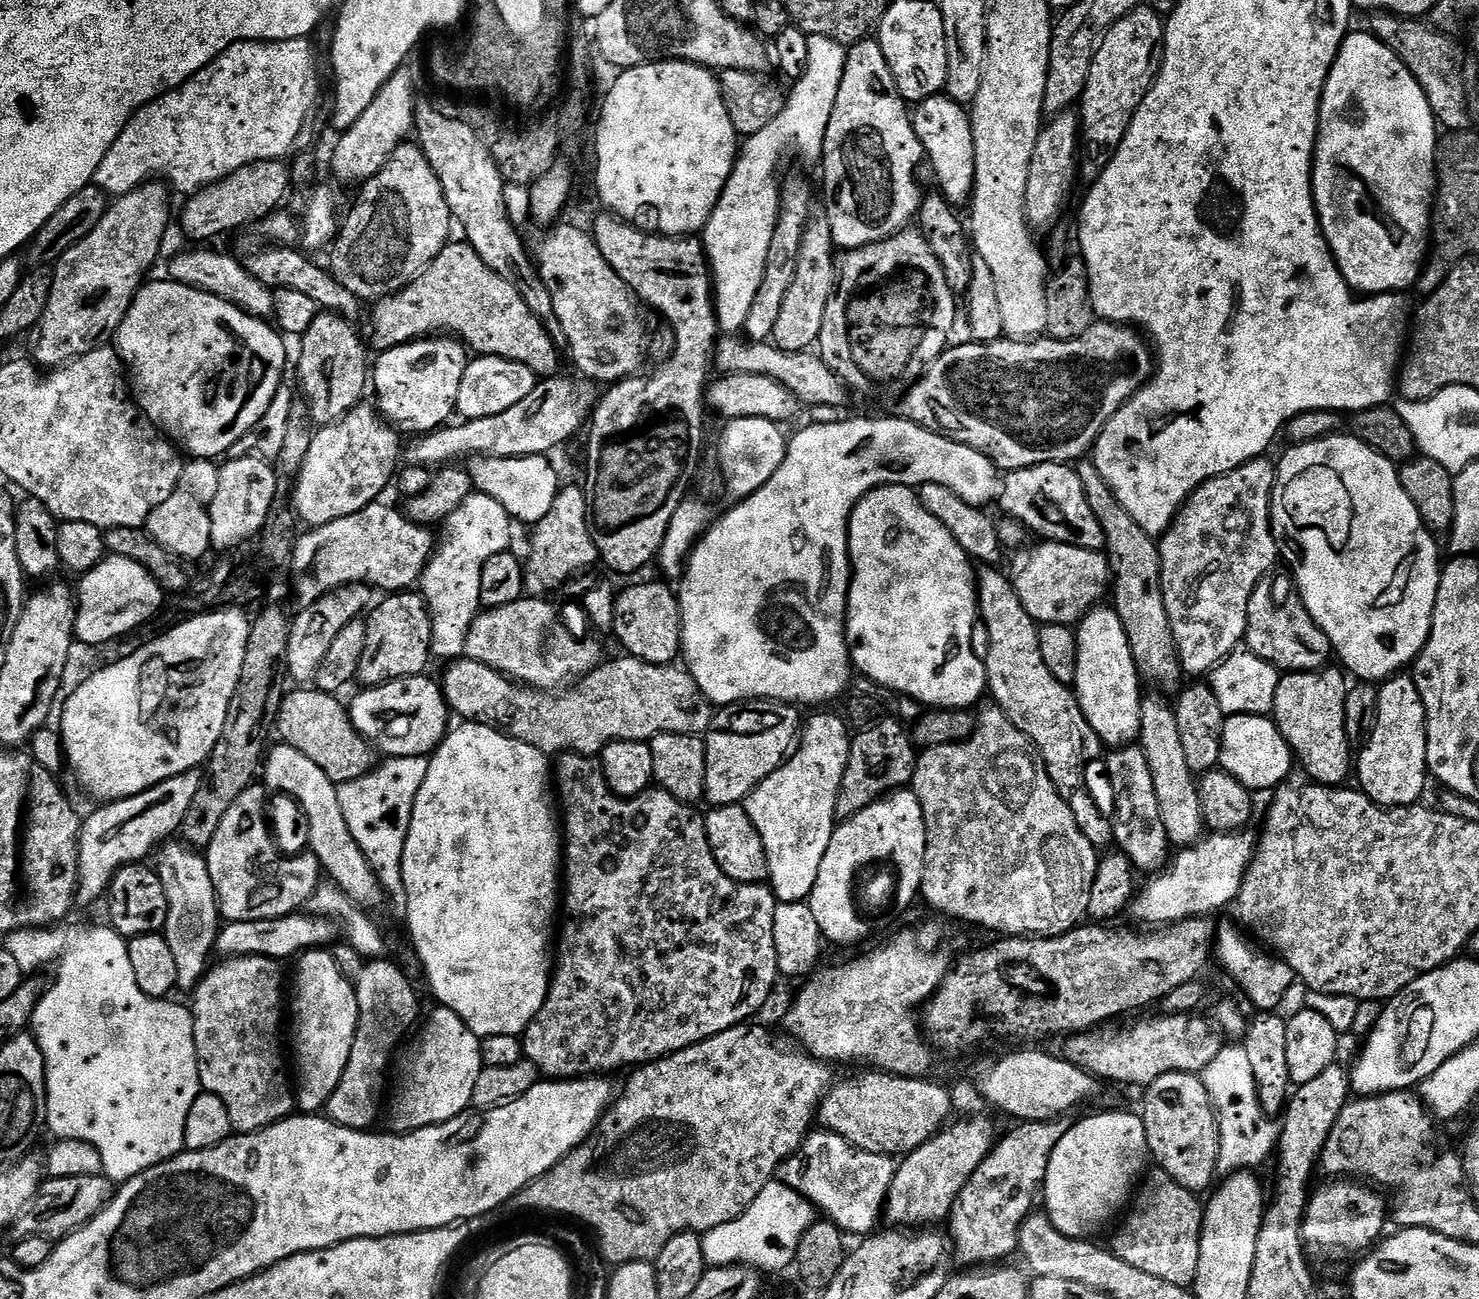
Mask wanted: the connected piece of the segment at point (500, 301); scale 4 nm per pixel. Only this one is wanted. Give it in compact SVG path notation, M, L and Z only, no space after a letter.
M450 242L440 251L438 258L434 258L432 265L420 273L417 280L393 296L383 296L371 308L372 340L380 350L428 338L433 334L451 334L467 345L476 356L501 356L507 360L517 360L530 366L538 378L551 378L561 371L560 356L556 353L559 352L558 346L548 337L543 322L523 301L522 294L500 274L486 266L467 242Z

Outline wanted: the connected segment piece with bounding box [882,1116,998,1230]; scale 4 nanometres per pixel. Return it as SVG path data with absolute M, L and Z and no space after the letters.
M972 1116L957 1124L949 1123L918 1150L909 1152L896 1165L896 1173L883 1206L883 1219L892 1223L889 1225L904 1230L936 1226L939 1220L940 1223L947 1221L962 1186L970 1182L970 1174L978 1170L997 1136L998 1131L986 1117Z

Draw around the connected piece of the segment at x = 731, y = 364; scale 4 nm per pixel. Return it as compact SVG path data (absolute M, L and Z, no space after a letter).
M724 334L714 344L714 368L717 373L762 374L777 380L792 391L797 400L808 404L825 404L828 408L840 408L850 397L850 389L839 376L826 366L815 351L783 352L768 340L750 340L736 334Z

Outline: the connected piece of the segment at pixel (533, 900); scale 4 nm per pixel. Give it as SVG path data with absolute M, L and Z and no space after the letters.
M460 722L449 731L443 742L431 753L428 769L426 770L426 782L422 782L422 790L418 790L418 798L414 802L414 810L410 818L410 830L406 834L406 846L402 854L402 878L404 879L404 901L402 907L408 911L408 932L412 935L412 944L424 966L426 978L430 984L436 1001L439 1005L457 1013L462 1017L467 1026L478 1037L497 1036L498 1034L510 1034L511 1036L523 1035L525 1029L528 1028L530 1022L538 1014L538 1010L542 1008L545 1001L548 988L551 984L551 973L553 971L553 963L550 961L550 952L548 956L548 939L553 939L554 924L552 928L552 919L558 916L558 901L562 896L562 828L558 823L558 812L552 809L552 800L554 804L554 768L550 763L549 757L543 752L539 752L534 746L530 746L521 740L515 740L513 736L507 736L505 732L499 732L497 728L491 728L485 724L477 724L475 722Z

